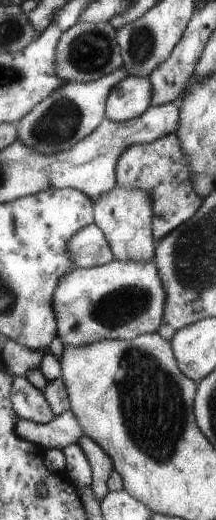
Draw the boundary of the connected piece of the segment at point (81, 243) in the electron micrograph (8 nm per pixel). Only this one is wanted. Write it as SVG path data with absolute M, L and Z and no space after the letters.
M94 223L74 235L69 241L69 251L75 268L102 266L114 259L105 234Z

